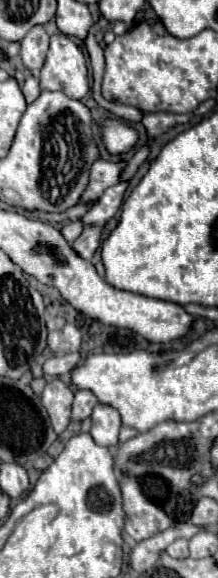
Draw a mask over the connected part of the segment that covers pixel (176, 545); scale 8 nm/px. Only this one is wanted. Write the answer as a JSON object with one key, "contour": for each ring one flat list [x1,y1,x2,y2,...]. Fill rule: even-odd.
{"contour":[[177,538,173,544,167,546,167,554,169,554,171,558,187,558,187,556,189,556,187,540,185,540,185,538]]}

